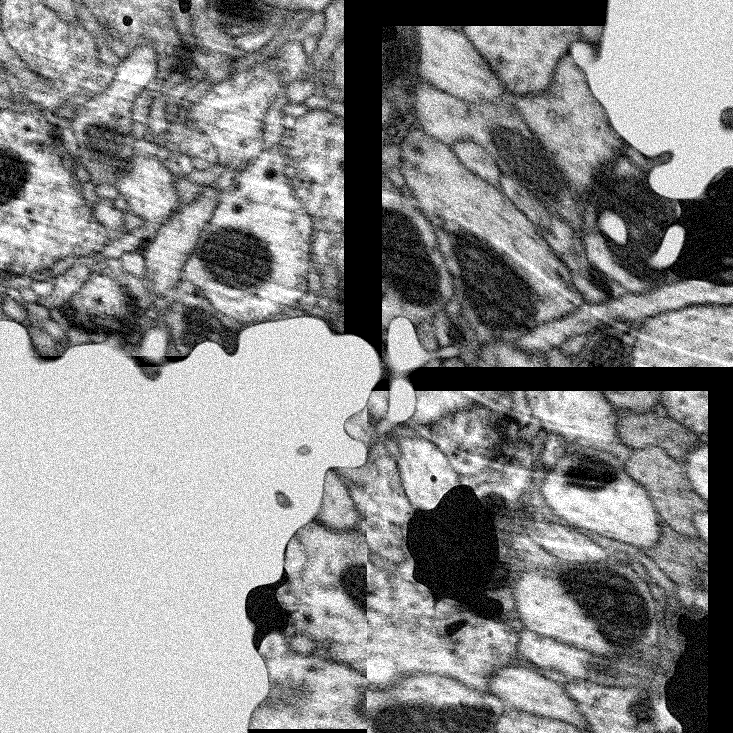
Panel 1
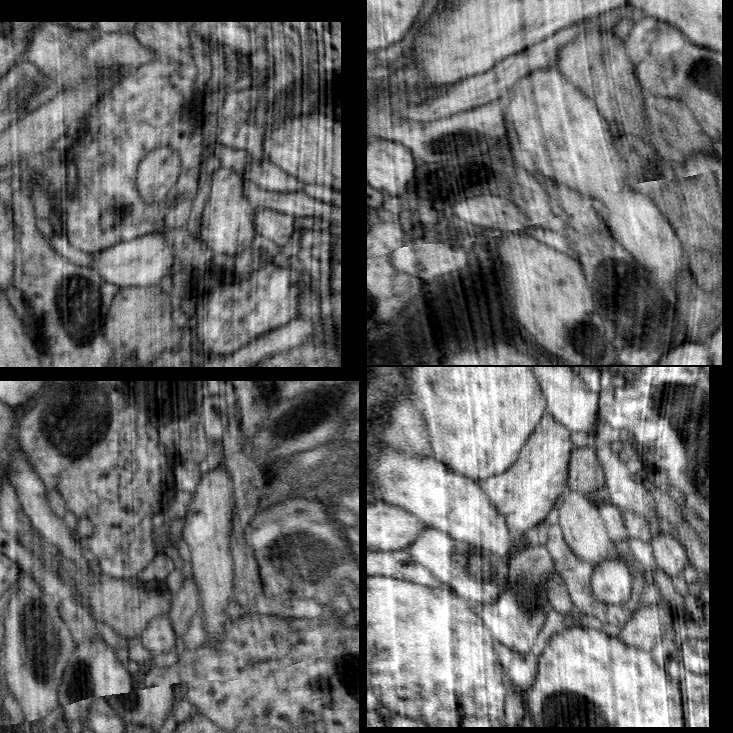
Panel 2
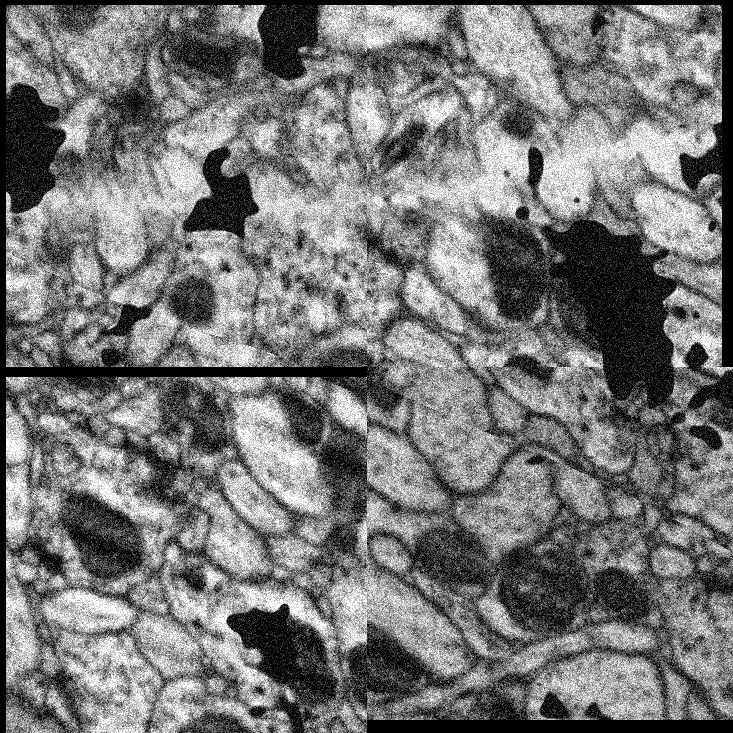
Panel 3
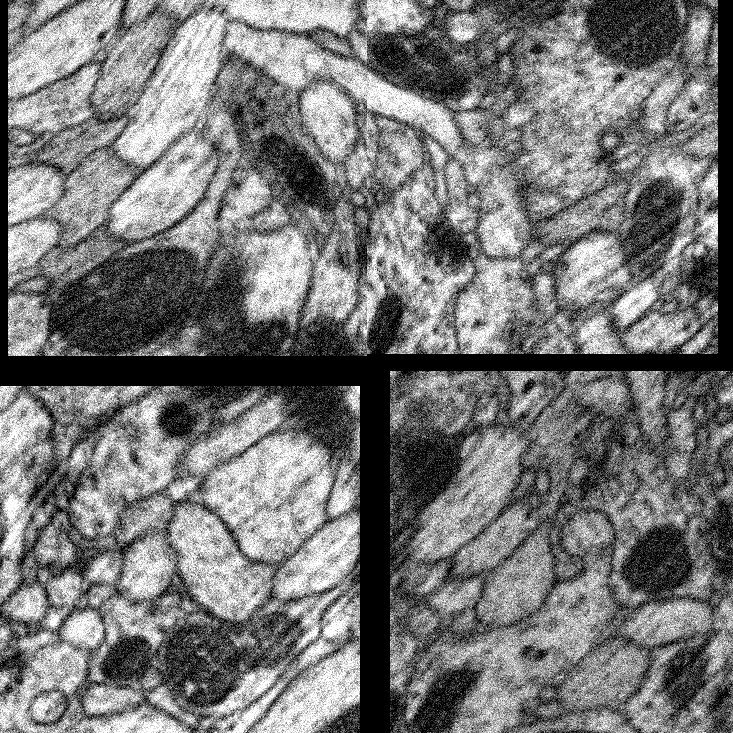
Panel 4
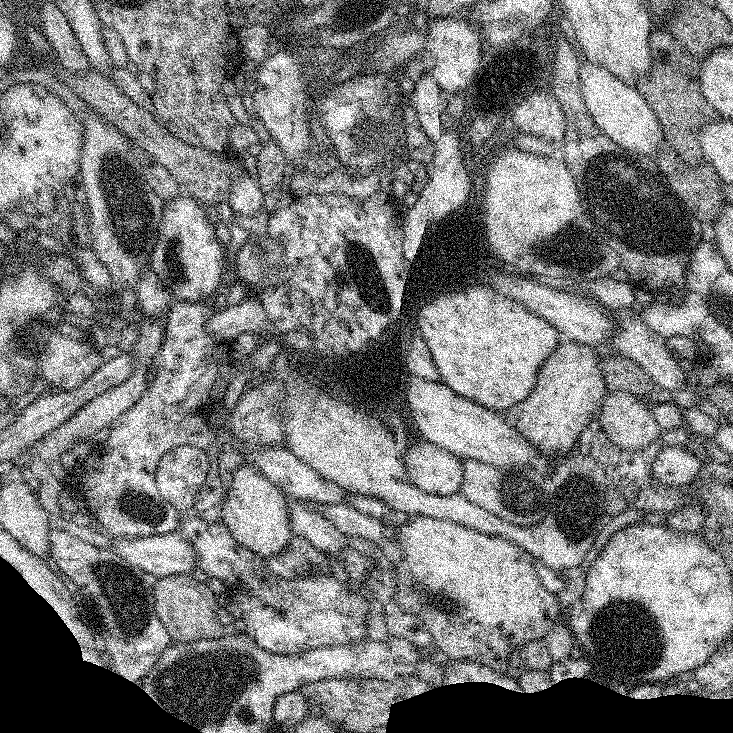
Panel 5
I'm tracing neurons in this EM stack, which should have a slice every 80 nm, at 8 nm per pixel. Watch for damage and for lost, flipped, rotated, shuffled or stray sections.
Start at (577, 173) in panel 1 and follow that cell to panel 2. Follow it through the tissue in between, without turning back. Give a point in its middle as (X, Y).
(542, 470)

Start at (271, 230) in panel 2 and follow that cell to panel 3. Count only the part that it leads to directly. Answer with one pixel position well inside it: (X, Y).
(289, 551)

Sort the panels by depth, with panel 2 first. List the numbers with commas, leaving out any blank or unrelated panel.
2, 5, 4, 3, 1

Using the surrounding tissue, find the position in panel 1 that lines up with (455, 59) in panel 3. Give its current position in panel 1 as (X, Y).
(520, 430)

